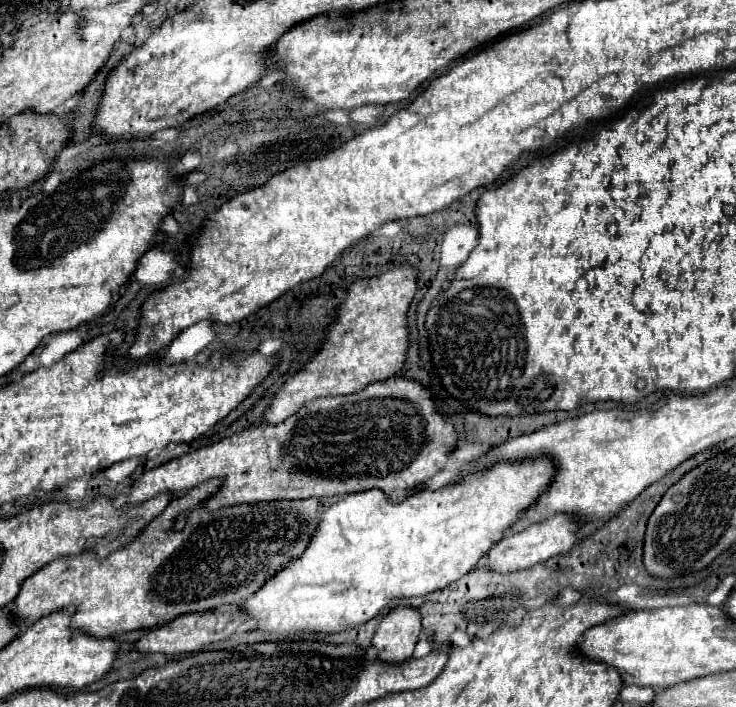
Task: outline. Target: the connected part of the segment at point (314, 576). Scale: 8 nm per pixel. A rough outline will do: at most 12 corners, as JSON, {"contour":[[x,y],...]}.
{"contour":[[554,459],[322,513],[240,609],[278,641],[360,627],[476,569]]}

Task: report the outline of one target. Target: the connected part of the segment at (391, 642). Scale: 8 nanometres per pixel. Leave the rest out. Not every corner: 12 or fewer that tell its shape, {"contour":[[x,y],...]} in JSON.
{"contour":[[412,605],[394,607],[374,633],[378,659],[404,663],[422,631]]}

